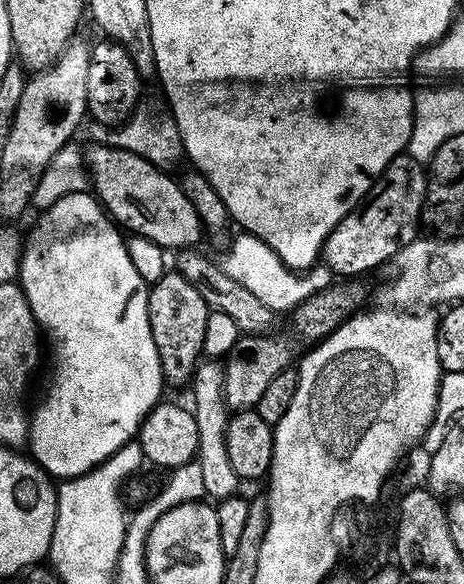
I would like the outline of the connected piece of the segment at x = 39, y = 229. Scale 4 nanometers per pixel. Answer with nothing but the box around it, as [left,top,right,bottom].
[18,190,166,481]

